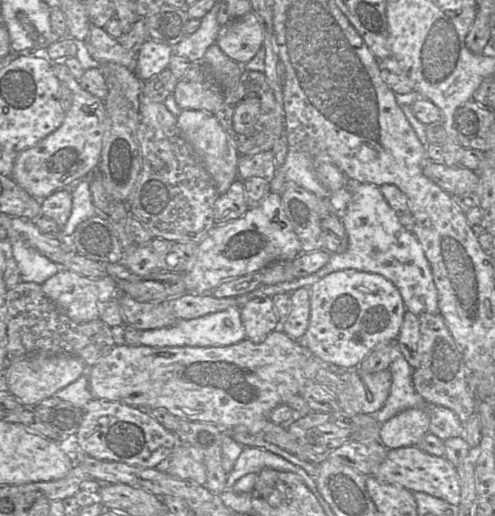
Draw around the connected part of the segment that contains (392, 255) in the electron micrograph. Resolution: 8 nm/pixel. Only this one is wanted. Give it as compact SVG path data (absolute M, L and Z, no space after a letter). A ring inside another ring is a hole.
M349 182L345 186L351 197L339 218L348 237L348 247L343 253L330 253L328 263L313 274L274 285L261 284L252 292L236 296L244 302L257 297L291 293L300 287L311 287L324 276L344 269L376 273L390 280L399 290L406 311L415 315L439 314L438 292L433 280L431 266L416 236L406 230L395 212L383 197L380 187L369 183Z

